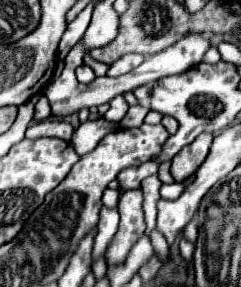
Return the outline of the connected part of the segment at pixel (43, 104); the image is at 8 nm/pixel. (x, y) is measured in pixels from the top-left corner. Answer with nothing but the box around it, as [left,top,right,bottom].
[34,95,50,121]

